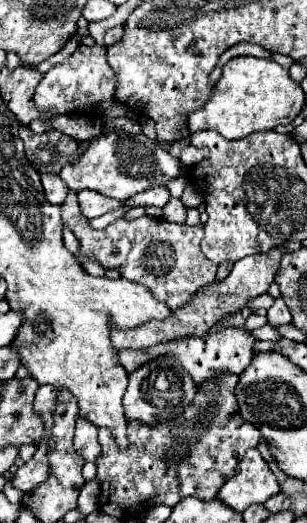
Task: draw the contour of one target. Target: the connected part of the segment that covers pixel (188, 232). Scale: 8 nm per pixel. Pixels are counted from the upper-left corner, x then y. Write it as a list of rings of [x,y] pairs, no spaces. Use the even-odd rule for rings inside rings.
[[[69,191],[61,203],[61,219],[63,225],[77,235],[83,255],[93,255],[105,269],[117,269],[125,279],[147,287],[155,299],[167,303],[171,309],[183,307],[197,289],[215,281],[217,265],[199,249],[203,239],[201,225],[189,227],[185,223],[169,223],[165,219],[159,221],[143,215],[133,221],[119,217],[105,229],[93,229],[79,209],[75,191]]]

